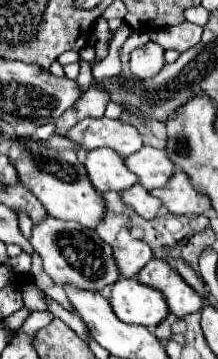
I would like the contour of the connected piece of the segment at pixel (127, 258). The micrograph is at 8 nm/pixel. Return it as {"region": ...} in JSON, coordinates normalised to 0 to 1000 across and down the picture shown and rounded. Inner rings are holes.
{"region":[[[555,638],[528,660],[528,733],[546,744],[546,772],[619,772],[674,727],[702,721],[702,705],[665,671],[610,666],[592,638]]]}

